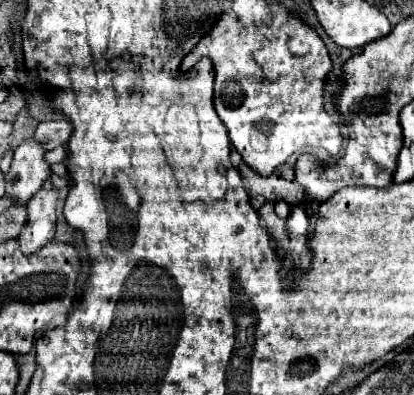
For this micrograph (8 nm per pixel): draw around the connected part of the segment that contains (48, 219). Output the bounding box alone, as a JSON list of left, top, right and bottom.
[18,181,58,255]

